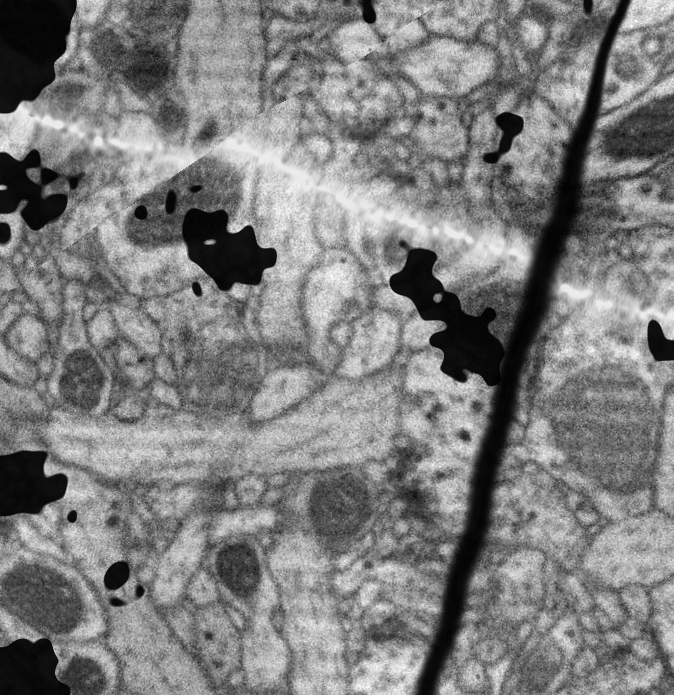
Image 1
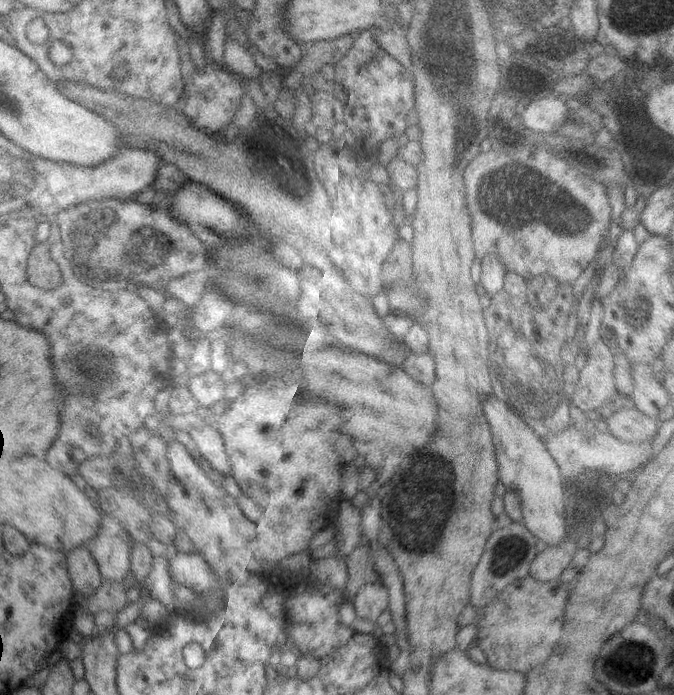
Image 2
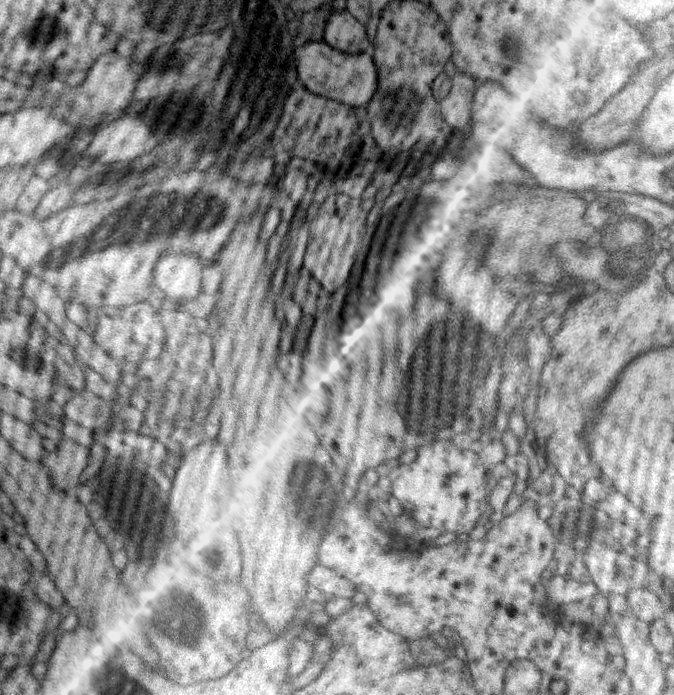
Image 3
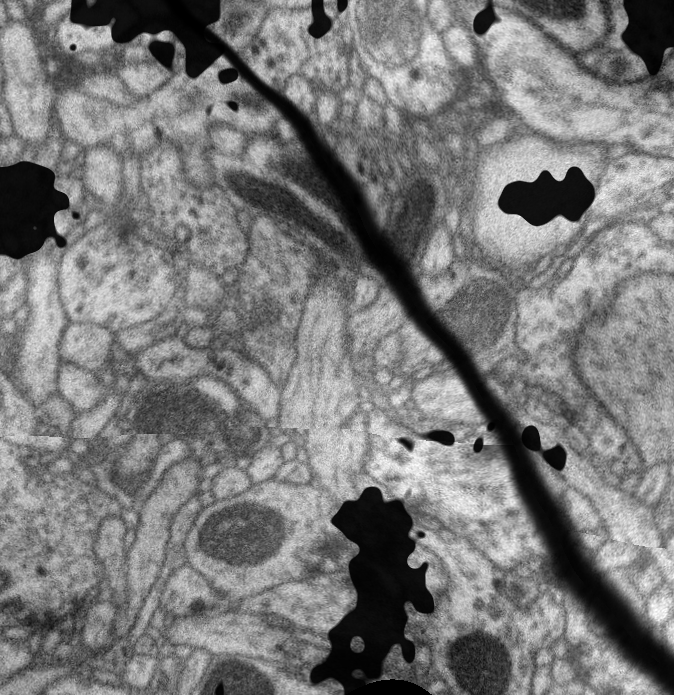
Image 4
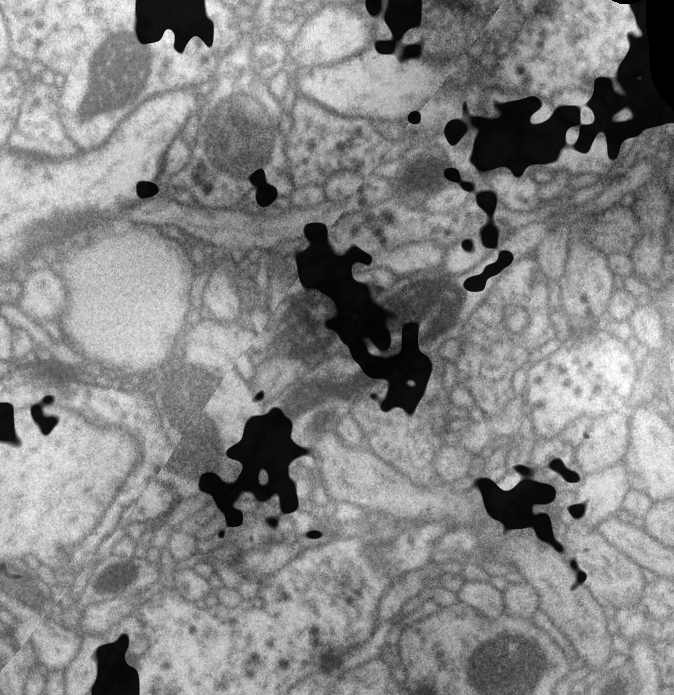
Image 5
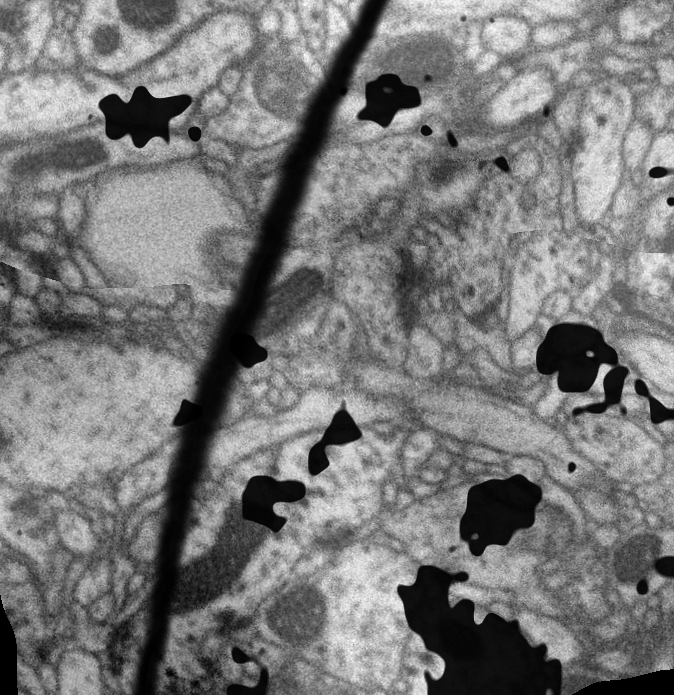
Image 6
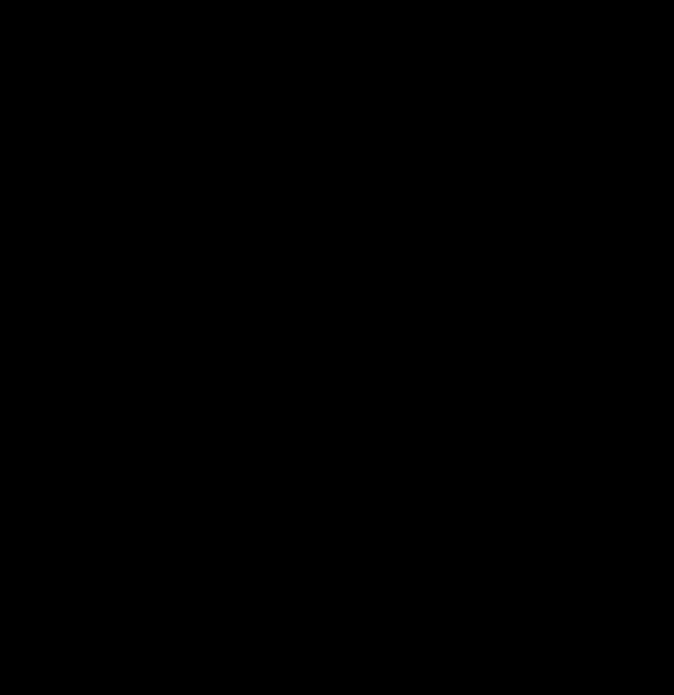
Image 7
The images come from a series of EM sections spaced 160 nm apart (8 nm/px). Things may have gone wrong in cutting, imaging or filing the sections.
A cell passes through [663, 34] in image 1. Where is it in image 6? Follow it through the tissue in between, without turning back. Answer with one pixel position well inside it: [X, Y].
[59, 54]

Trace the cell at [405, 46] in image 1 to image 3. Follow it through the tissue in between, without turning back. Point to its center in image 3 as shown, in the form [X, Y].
[343, 32]

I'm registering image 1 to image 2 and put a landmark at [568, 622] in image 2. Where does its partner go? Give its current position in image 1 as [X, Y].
[166, 638]

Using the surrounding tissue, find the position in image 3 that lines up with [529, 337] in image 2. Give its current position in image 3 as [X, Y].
[156, 362]

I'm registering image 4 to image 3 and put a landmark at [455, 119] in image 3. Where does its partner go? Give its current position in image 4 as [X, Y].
[460, 44]

